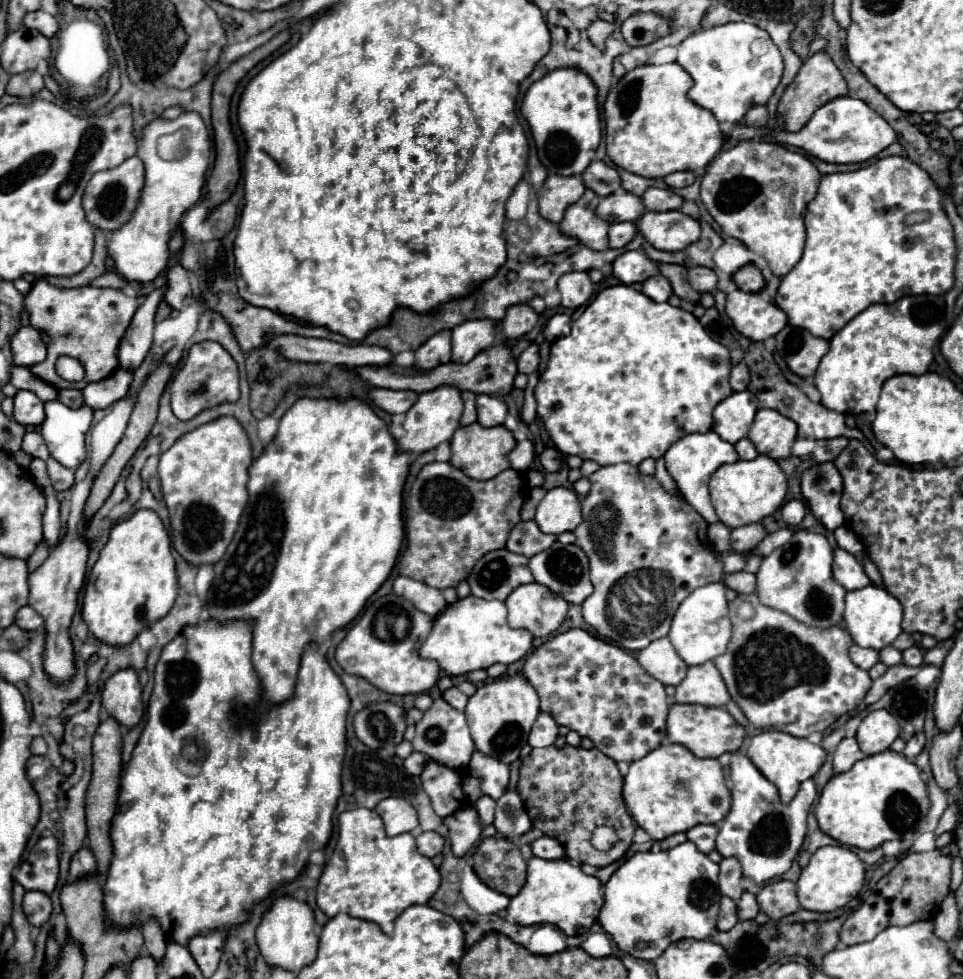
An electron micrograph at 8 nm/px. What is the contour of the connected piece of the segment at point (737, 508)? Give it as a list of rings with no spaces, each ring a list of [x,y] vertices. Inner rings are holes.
[[[758,455],[752,461],[736,461],[730,465],[722,465],[710,477],[710,501],[716,509],[718,519],[730,529],[758,523],[764,517],[772,515],[782,505],[786,491],[786,475],[768,455]]]

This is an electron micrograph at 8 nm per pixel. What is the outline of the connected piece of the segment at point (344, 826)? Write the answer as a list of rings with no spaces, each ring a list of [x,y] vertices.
[[[352,809],[338,817],[338,845],[318,883],[318,907],[334,917],[348,913],[388,929],[410,905],[428,903],[440,885],[434,863],[416,851],[414,835],[386,837],[384,823],[370,809]]]

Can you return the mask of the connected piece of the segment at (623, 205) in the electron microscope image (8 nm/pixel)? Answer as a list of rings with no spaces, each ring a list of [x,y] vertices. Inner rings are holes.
[[[616,191],[612,195],[606,195],[596,207],[596,215],[608,223],[636,221],[642,213],[644,213],[642,199],[628,191]]]

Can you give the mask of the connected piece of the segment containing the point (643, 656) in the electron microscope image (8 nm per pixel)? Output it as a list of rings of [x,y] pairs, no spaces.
[[[668,637],[652,641],[646,649],[638,651],[636,659],[642,665],[642,669],[662,685],[676,687],[686,677],[686,671],[688,671],[688,665],[676,653]]]

